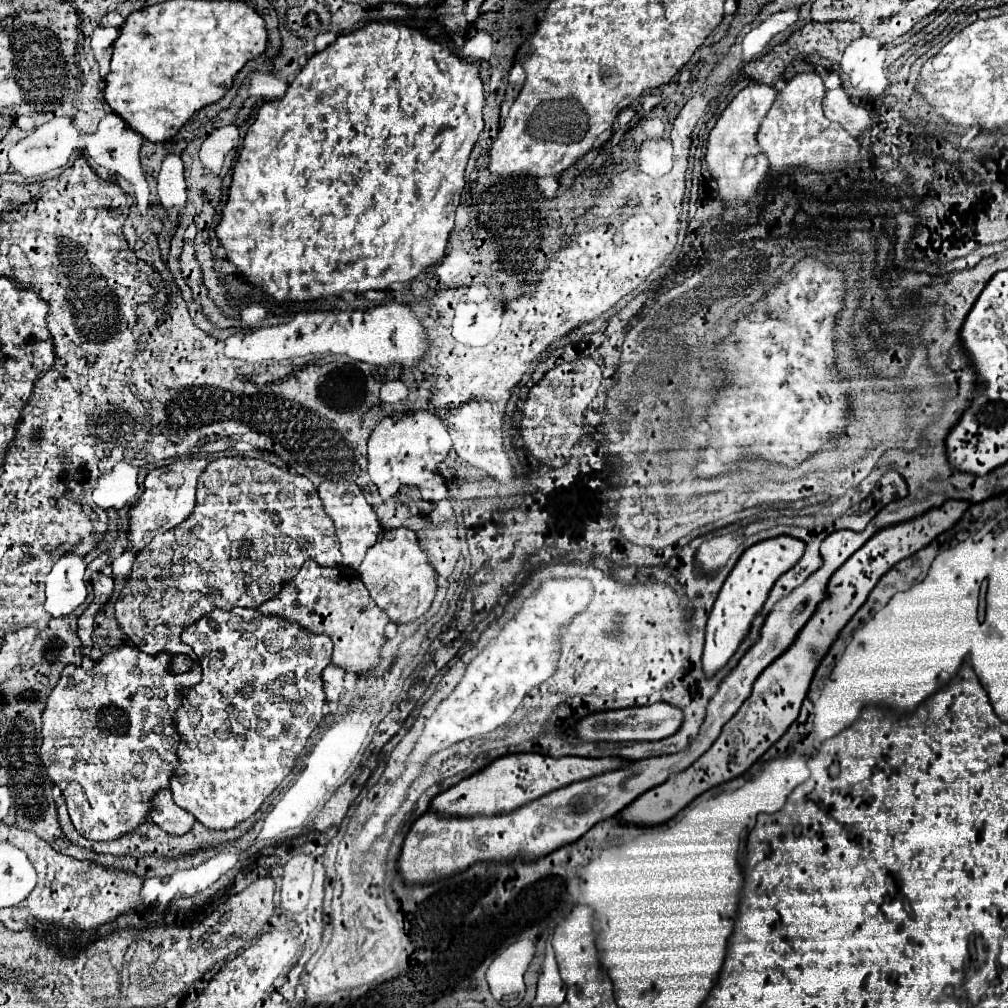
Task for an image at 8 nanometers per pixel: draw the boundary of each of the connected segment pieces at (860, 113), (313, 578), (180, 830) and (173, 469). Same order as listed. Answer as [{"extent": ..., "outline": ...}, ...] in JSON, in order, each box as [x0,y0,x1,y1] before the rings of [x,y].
[{"extent":[823,88,873,138],"outline":[[[843,88],[827,90],[823,104],[825,104],[825,116],[831,122],[841,124],[853,138],[863,136],[863,132],[869,132],[873,126],[871,114],[865,108],[855,106]]]},{"extent":[259,560,389,676],"outline":[[[307,560],[299,574],[287,582],[275,598],[263,602],[259,610],[263,610],[263,614],[283,614],[283,618],[291,618],[291,622],[299,622],[299,626],[307,630],[327,634],[333,642],[333,664],[347,672],[361,676],[371,672],[371,668],[381,660],[389,618],[371,600],[367,588],[355,572],[347,572],[343,568],[323,568],[315,560]]]},{"extent":[151,790,195,836],"outline":[[[169,790],[157,792],[157,796],[153,800],[151,820],[157,826],[161,826],[165,832],[175,834],[175,836],[187,834],[191,830],[191,826],[195,824],[195,818],[191,818],[191,814],[187,814],[187,810],[175,806]]]},{"extent":[129,458,211,552],"outline":[[[187,458],[187,460],[177,460],[163,468],[155,468],[147,474],[145,492],[139,496],[139,500],[131,508],[131,524],[129,524],[131,538],[129,540],[131,540],[133,550],[137,552],[143,550],[143,546],[151,542],[155,528],[171,530],[179,526],[191,514],[191,510],[195,508],[197,480],[199,480],[199,474],[203,474],[207,462],[211,460],[209,458]]]}]

